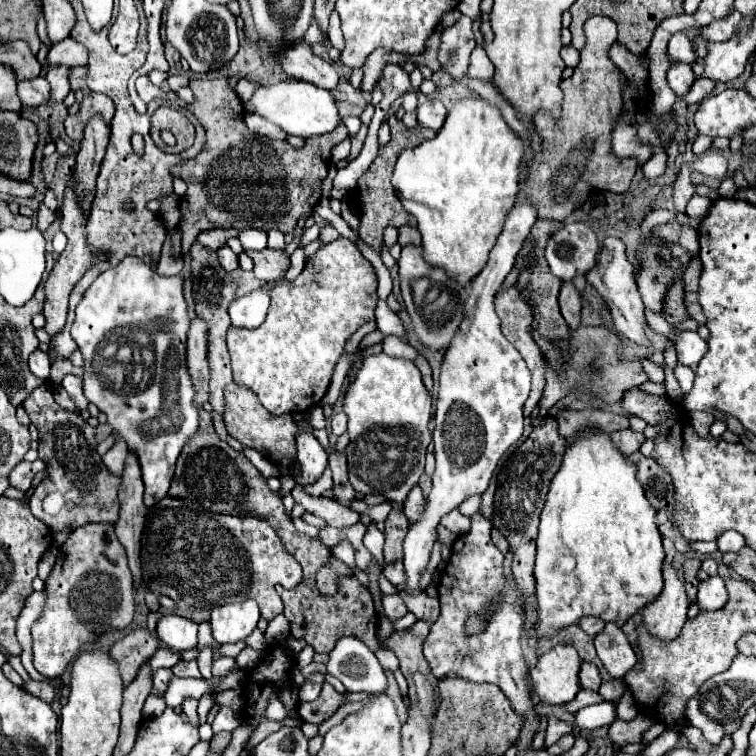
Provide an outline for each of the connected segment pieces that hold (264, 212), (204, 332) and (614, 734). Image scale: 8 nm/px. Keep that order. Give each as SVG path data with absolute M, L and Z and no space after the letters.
M226 78L194 81L194 91L196 98L191 104L182 102L174 92L168 94L172 102L192 110L208 132L208 144L202 154L188 164L170 168L172 176L182 178L188 186L180 200L182 216L178 228L182 232L182 252L188 254L196 236L212 228L276 228L280 232L292 232L300 216L318 204L322 196L320 186L328 174L330 152L348 136L346 124L340 120L340 126L332 134L310 138L304 148L292 148L286 142L268 142L264 136L248 132L240 98L230 90Z
M200 316L192 320L188 332L188 366L194 378L194 386L198 386L198 406L210 400L210 364L208 364L208 324L202 322Z
M638 714L634 720L630 722L624 722L624 720L616 720L612 726L610 726L610 732L608 732L608 740L620 748L624 748L626 744L632 744L632 742L640 742L642 738L642 732L648 730L650 726L654 724L652 718L646 718L642 714Z

